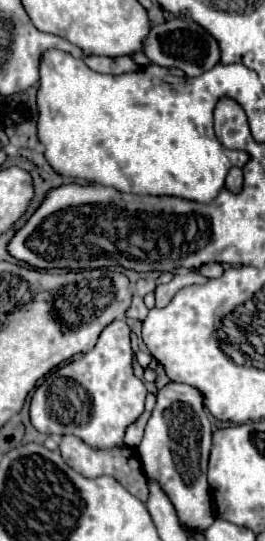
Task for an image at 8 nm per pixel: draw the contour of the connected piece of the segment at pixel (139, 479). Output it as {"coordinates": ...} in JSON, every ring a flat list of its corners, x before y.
{"coordinates":[[65,435,61,441,61,455,63,459,69,463,69,467,73,467,77,473,81,473,83,477,101,477,101,475,111,475,115,477,131,495,135,495,139,501,147,503,149,499,149,481,143,473,139,455,133,447,115,447,115,449,93,449,89,447,85,441,77,439,75,435]]}

